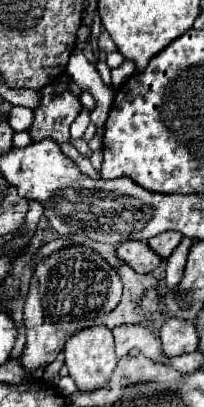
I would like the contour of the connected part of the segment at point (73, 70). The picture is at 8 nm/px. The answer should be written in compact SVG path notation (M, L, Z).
M76 50L70 60L68 60L68 66L66 66L66 72L68 76L74 80L74 84L80 88L80 90L86 90L94 96L96 100L96 110L90 114L90 120L94 126L104 126L106 122L106 116L110 112L110 106L112 106L112 98L114 98L114 90L108 88L96 66L84 56L82 50Z

